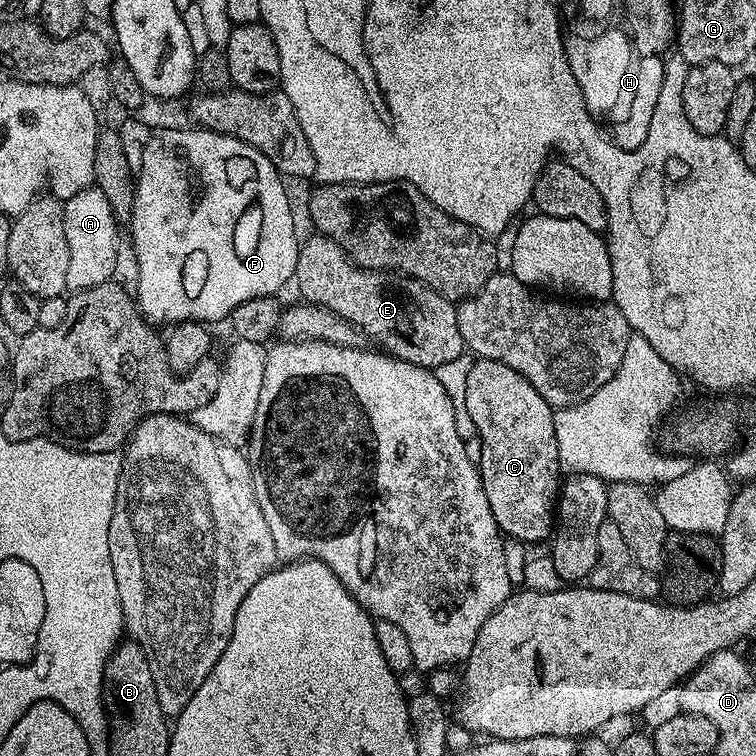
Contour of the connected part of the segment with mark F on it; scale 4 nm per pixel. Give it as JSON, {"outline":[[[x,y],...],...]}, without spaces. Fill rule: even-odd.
{"outline":[[[128,120],[124,124],[124,128],[119,129],[120,137],[122,138],[122,146],[126,146],[126,162],[130,162],[130,170],[132,171],[132,179],[136,182],[136,189],[134,190],[134,206],[132,207],[132,219],[130,227],[132,227],[132,252],[136,255],[136,288],[134,287],[134,299],[136,305],[140,307],[140,312],[143,314],[145,320],[153,326],[171,326],[174,324],[181,324],[183,320],[198,320],[201,322],[213,322],[212,320],[227,321],[234,309],[242,306],[242,302],[250,302],[250,298],[262,298],[263,296],[276,296],[279,293],[279,288],[284,283],[291,281],[296,274],[296,263],[298,262],[298,254],[300,253],[300,245],[302,243],[301,237],[296,237],[296,216],[292,213],[292,200],[288,197],[288,192],[284,189],[285,181],[282,179],[279,172],[272,167],[270,158],[266,158],[254,146],[250,146],[246,142],[242,142],[233,136],[227,136],[221,132],[211,132],[208,128],[201,128],[199,126],[191,126],[192,128],[155,128],[152,124],[143,124],[140,120]],[[256,204],[256,208],[260,211],[260,225],[257,228],[249,230],[245,236],[236,236],[236,231],[240,228],[240,219],[244,216],[244,211],[247,208],[252,208]]]}

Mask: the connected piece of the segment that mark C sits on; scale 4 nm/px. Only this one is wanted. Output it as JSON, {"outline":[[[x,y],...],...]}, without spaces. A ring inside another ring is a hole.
{"outline":[[[480,358],[470,366],[470,370],[466,374],[465,414],[468,416],[468,424],[471,427],[476,427],[476,432],[480,435],[478,467],[480,469],[480,477],[482,478],[482,490],[486,490],[486,502],[490,502],[490,510],[494,513],[494,522],[498,522],[501,533],[508,538],[513,536],[514,539],[521,540],[524,544],[536,544],[539,540],[544,539],[544,541],[547,541],[554,532],[554,509],[562,483],[562,469],[560,467],[558,446],[554,438],[553,411],[552,405],[546,402],[546,398],[542,398],[542,394],[538,394],[538,390],[534,390],[534,386],[530,386],[530,382],[526,382],[526,378],[522,378],[522,374],[518,374],[518,370],[510,370],[510,366],[506,366],[502,362]]]}

